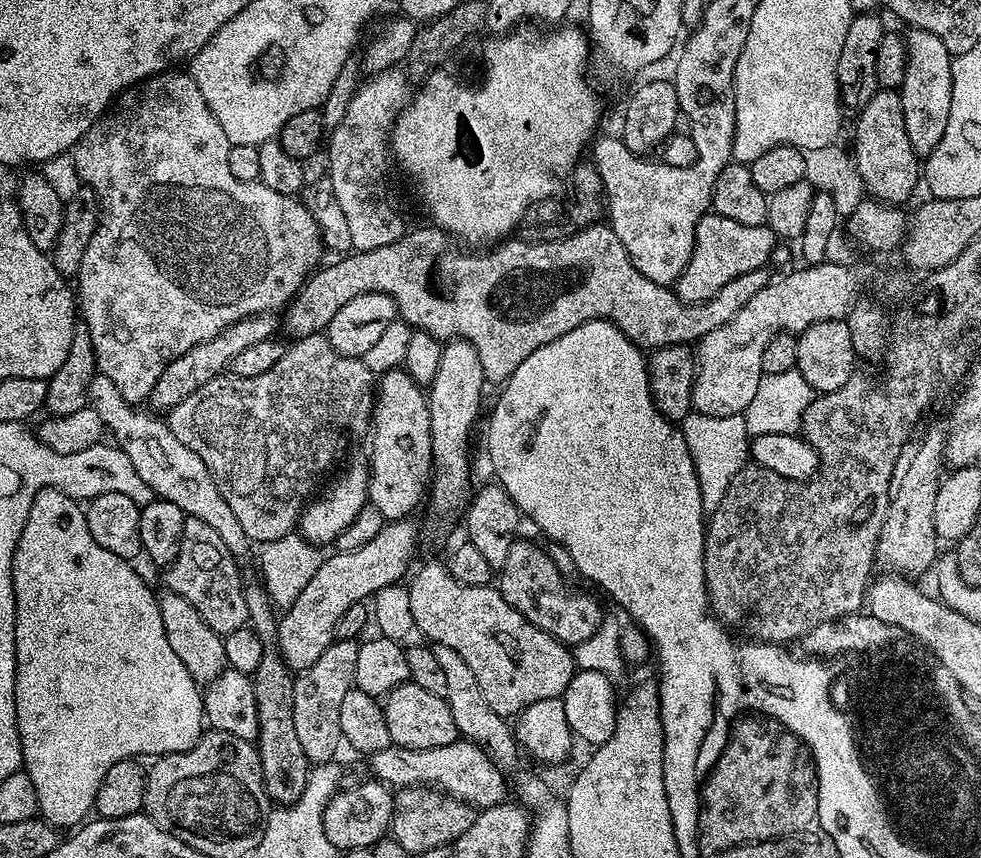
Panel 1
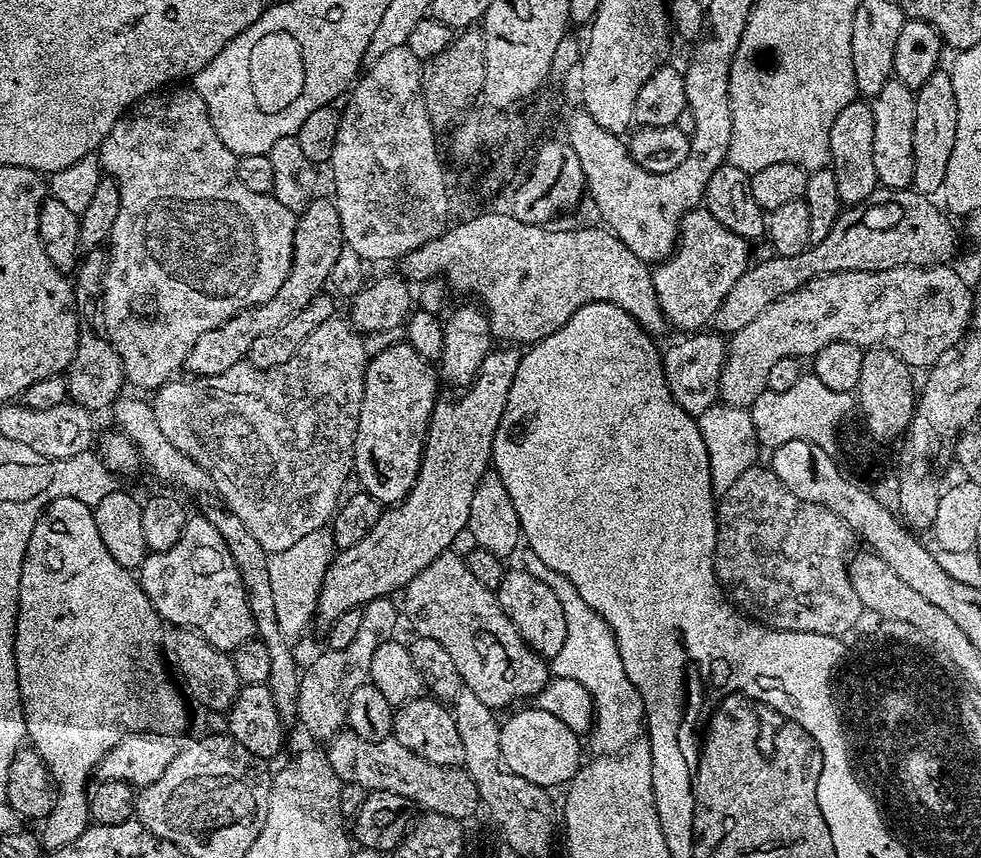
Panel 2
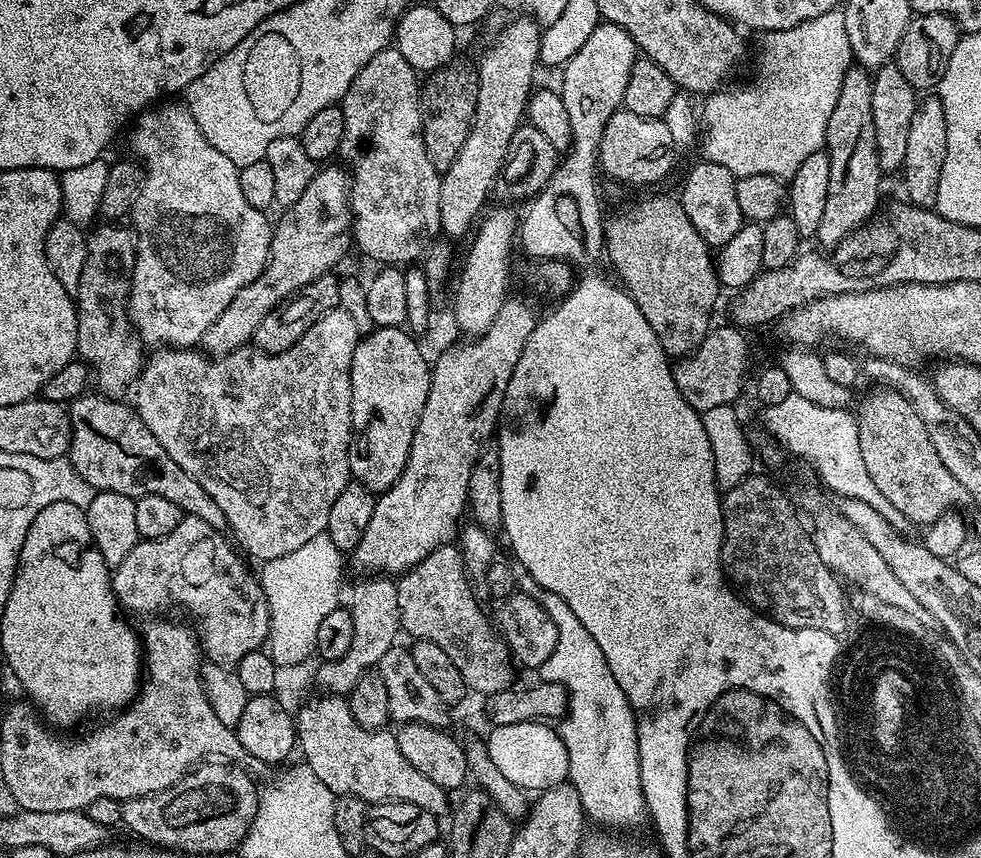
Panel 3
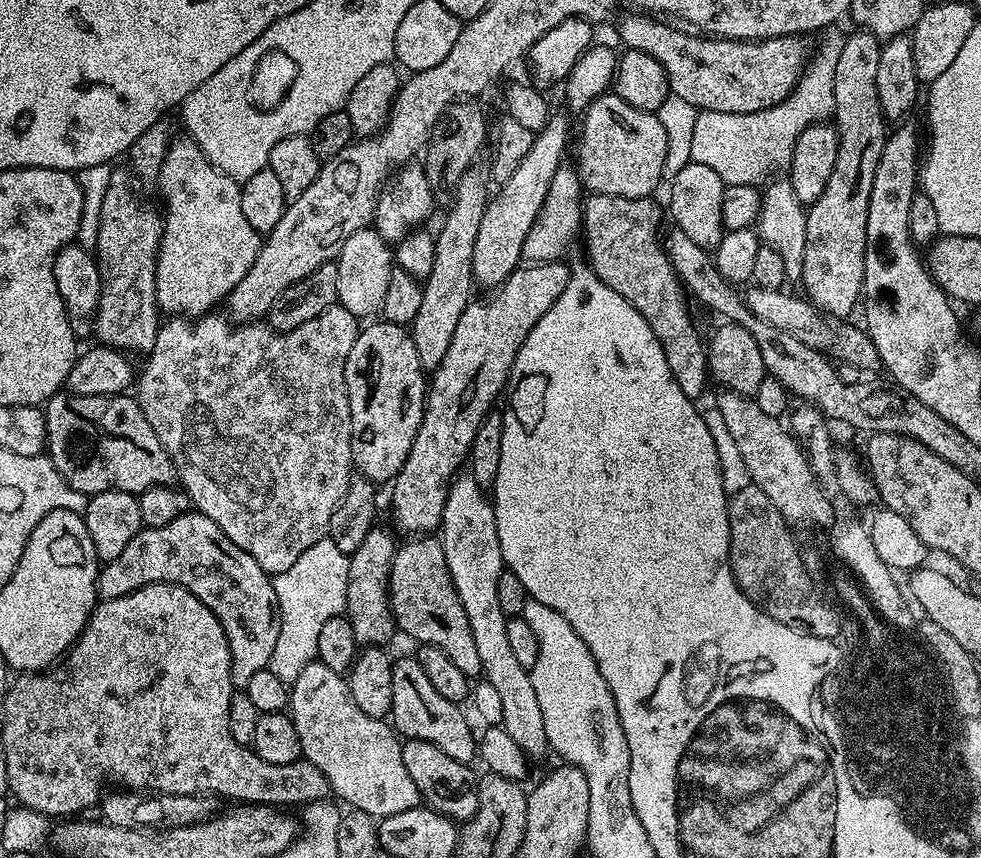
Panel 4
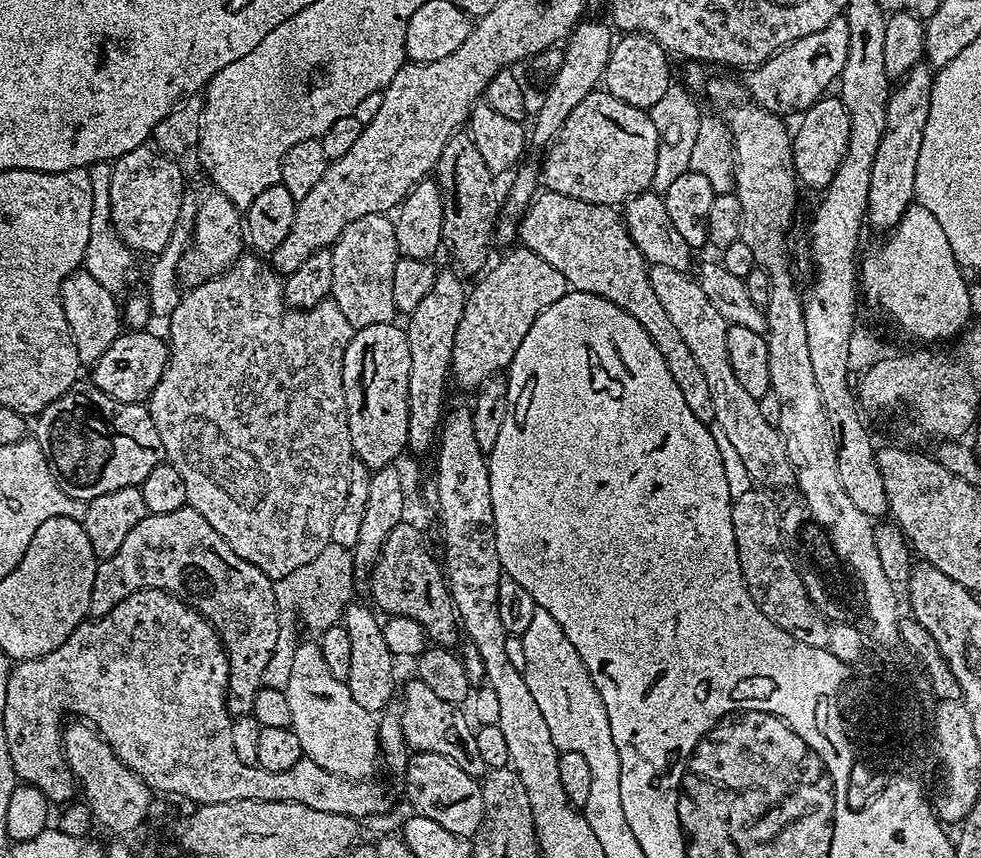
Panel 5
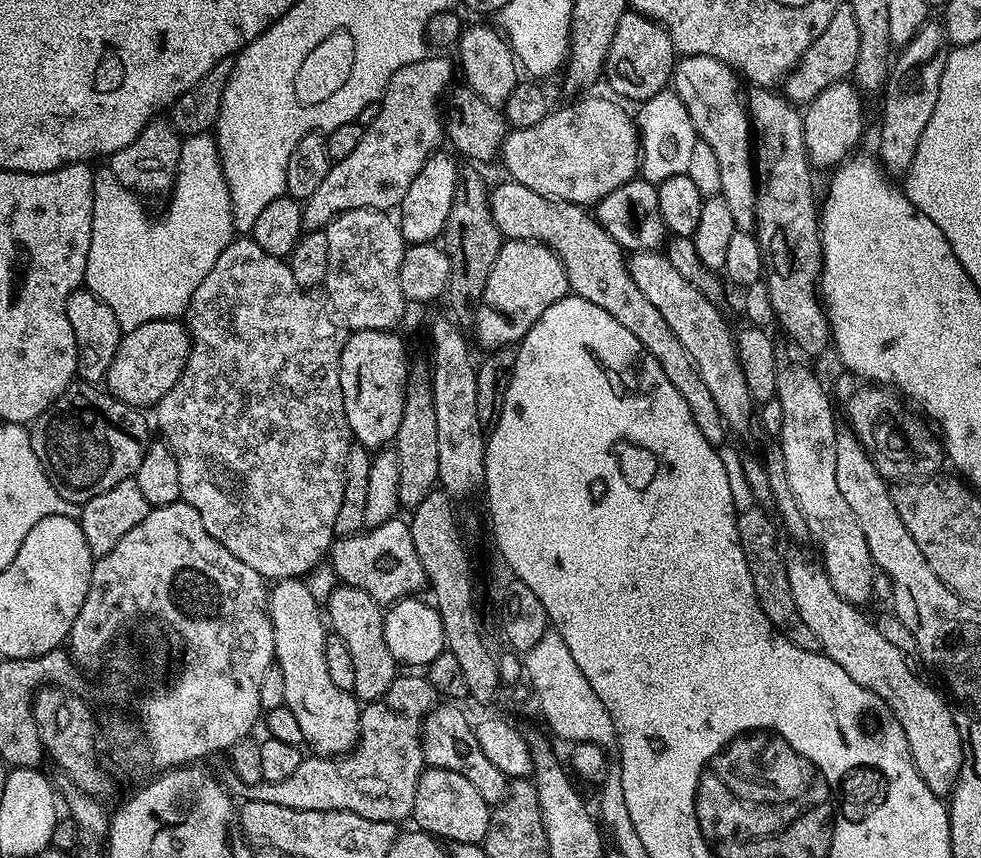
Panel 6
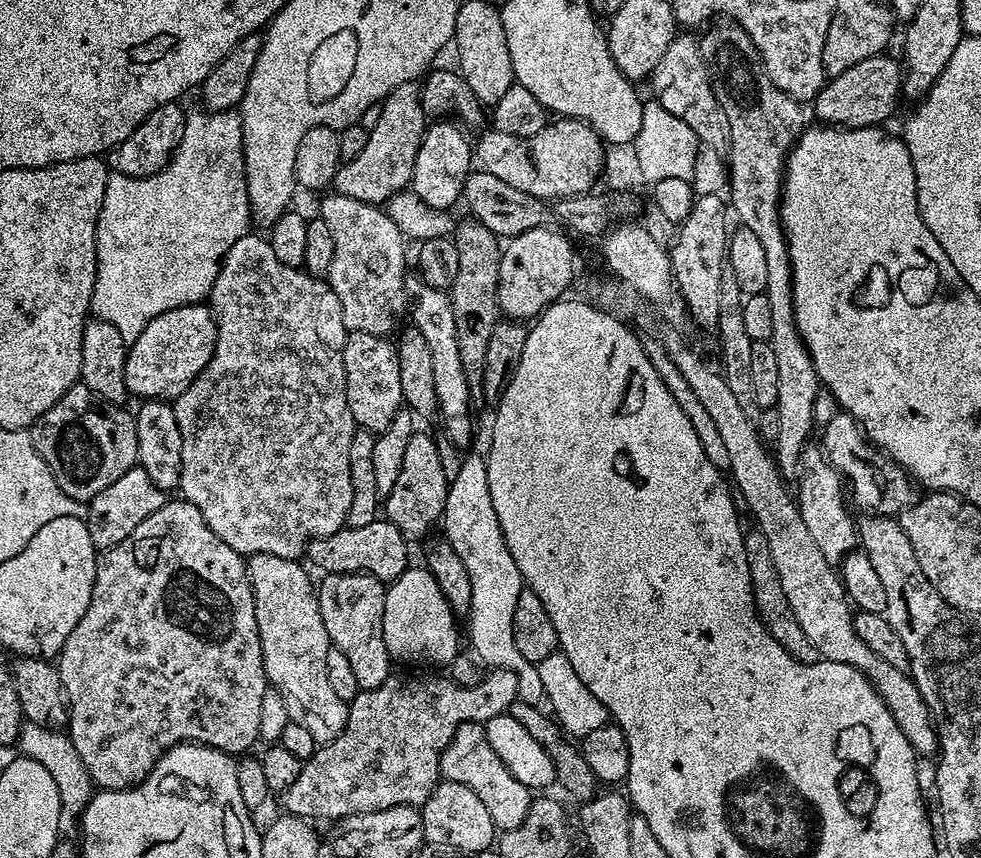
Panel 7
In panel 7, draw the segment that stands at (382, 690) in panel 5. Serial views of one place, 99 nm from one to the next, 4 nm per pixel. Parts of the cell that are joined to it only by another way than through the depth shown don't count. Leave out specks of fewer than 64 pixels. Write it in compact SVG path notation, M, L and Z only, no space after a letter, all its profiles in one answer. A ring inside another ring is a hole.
M367 572L327 573L323 579L318 584L318 599L329 641L346 654L360 689L382 686L390 674L390 657L384 637L385 585Z

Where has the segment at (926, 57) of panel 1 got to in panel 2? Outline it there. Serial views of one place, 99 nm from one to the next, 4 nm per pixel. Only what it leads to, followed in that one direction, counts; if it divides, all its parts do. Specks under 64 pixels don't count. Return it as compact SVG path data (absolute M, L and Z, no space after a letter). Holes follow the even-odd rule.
M937 70L926 78L926 82L914 92L914 130L912 131L912 170L911 187L925 194L939 193L944 186L946 162L950 160L950 150L954 148L956 133L956 99L951 75Z

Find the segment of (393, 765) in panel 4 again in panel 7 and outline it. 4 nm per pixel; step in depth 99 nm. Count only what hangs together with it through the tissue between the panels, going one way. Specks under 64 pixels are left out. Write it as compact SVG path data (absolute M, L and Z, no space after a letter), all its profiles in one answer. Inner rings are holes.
M260 554L247 557L248 581L252 587L254 614L262 642L264 675L276 689L289 721L306 726L318 742L338 738L348 721L348 704L330 687L326 678L326 654L330 641L322 622L314 580L304 573L303 563Z

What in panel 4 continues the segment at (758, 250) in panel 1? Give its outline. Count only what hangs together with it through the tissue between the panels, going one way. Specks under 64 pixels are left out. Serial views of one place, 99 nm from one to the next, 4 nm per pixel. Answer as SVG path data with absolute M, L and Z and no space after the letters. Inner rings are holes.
M591 193L582 204L582 244L584 240L584 248L588 251L586 264L598 278L602 278L602 282L606 282L606 286L610 286L610 290L618 290L618 294L622 294L622 298L650 322L650 330L654 330L654 338L658 338L666 354L674 382L682 386L686 398L696 402L704 387L710 384L706 340L692 325L686 289L664 251L660 208L654 201L647 196L622 198Z

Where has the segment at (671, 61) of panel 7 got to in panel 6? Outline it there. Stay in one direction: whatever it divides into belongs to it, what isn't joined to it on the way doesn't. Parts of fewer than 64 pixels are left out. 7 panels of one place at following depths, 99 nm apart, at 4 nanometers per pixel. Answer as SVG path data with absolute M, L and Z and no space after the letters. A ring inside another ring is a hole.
M681 55L679 57L679 59L677 59L677 61L676 61L676 67L673 68L673 70L672 70L672 78L671 78L670 84L671 84L671 87L679 94L680 101L683 102L684 105L686 106L686 110L690 114L690 122L694 126L694 130L696 131L697 137L699 137L699 139L704 140L706 142L706 146L710 146L710 150L714 150L714 158L718 158L718 170L720 171L719 195L723 196L724 201L726 202L726 206L730 206L730 214L731 214L731 216L734 217L734 222L736 223L737 229L739 229L739 231L741 231L741 232L752 232L754 225L755 225L755 222L756 222L756 173L754 171L754 133L750 127L750 121L748 119L748 110L747 110L745 101L742 99L742 92L741 92L741 96L740 96L740 88L738 85L736 85L736 79L738 79L737 73L735 71L733 71L733 69L731 67L729 67L729 65L724 64L721 60L716 60L712 56L685 56L685 55Z

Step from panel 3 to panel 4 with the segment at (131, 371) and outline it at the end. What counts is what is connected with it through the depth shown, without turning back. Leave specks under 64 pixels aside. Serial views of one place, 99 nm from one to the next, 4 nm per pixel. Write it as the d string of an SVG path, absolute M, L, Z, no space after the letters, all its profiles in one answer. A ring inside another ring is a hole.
M127 171L116 172L107 177L102 198L102 210L98 218L98 238L94 255L100 275L100 297L96 307L94 336L101 345L118 348L125 354L141 352L147 354L154 350L156 335L162 323L161 313L156 307L156 255L160 249L160 239L164 229L164 218L159 207L147 204L136 197L132 189L134 180Z

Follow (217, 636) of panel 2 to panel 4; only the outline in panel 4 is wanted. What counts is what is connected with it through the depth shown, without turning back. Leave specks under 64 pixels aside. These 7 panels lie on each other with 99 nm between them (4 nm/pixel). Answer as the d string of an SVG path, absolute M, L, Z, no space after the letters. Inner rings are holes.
M190 510L182 514L182 518L174 518L174 522L166 522L166 526L157 528L141 528L132 539L130 546L118 554L118 558L107 561L98 576L98 592L105 600L115 596L124 596L127 592L138 590L147 584L180 584L190 594L194 594L218 618L222 630L228 639L232 655L232 683L243 686L250 682L258 670L267 668L274 654L274 646L278 646L278 630L280 629L280 611L276 605L276 595L272 585L272 576L254 562L246 550L234 546L226 534L210 518L200 512Z

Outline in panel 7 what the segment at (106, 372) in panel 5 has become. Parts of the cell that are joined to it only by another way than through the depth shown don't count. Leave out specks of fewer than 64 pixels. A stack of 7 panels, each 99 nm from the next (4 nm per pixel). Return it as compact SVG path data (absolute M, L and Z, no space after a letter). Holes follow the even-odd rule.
M203 303L187 304L158 314L127 345L124 357L124 385L134 397L145 400L167 400L180 396L194 382L212 356L216 342L216 321Z

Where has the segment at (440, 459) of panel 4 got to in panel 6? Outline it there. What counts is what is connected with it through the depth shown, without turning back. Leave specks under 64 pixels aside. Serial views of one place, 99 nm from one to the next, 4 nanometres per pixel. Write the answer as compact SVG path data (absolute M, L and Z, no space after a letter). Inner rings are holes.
M505 239L498 250L498 258L494 258L490 278L486 278L483 301L474 313L474 333L484 350L515 345L523 340L547 308L569 292L566 270L547 244Z

